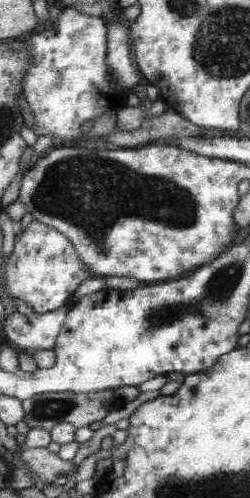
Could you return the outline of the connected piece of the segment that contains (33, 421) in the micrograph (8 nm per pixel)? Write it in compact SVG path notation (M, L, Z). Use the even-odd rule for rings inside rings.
M113 389L97 390L95 392L44 392L40 395L32 396L27 400L21 401L23 406L23 421L28 428L43 428L43 430L51 430L60 422L71 423L73 428L88 426L91 422L101 420L109 410L111 410L111 394Z

